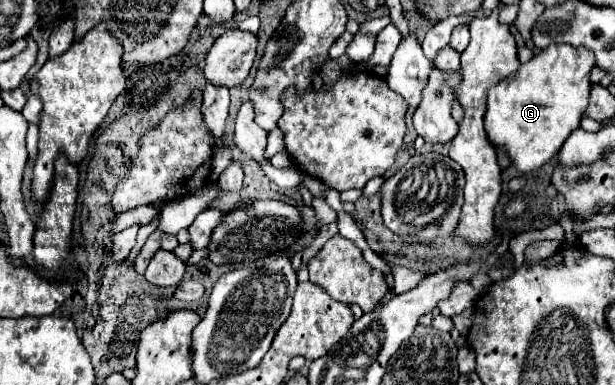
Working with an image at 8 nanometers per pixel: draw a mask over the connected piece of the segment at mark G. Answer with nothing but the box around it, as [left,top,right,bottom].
[485,43,595,173]

